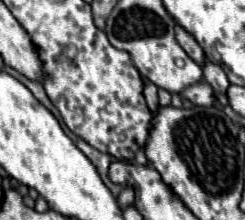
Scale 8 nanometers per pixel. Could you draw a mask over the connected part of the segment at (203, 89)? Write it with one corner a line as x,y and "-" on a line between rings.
204,80
192,84
190,88
186,88
186,90
182,92
182,96
188,98
188,100
190,100
192,104
196,104
196,106
212,106
212,104
216,102
214,90
212,90
210,84
206,84

